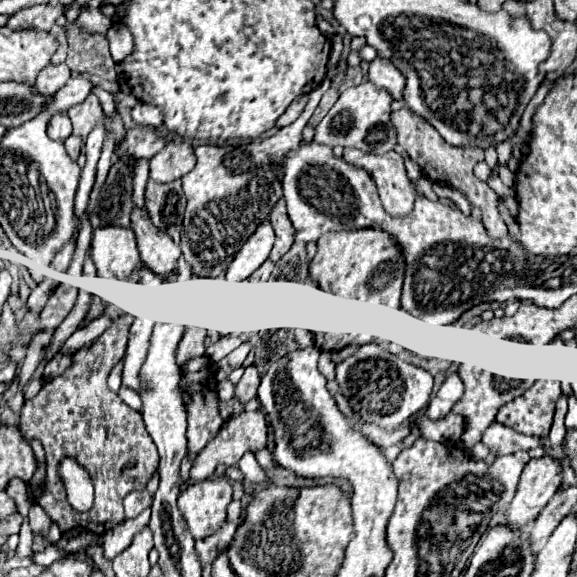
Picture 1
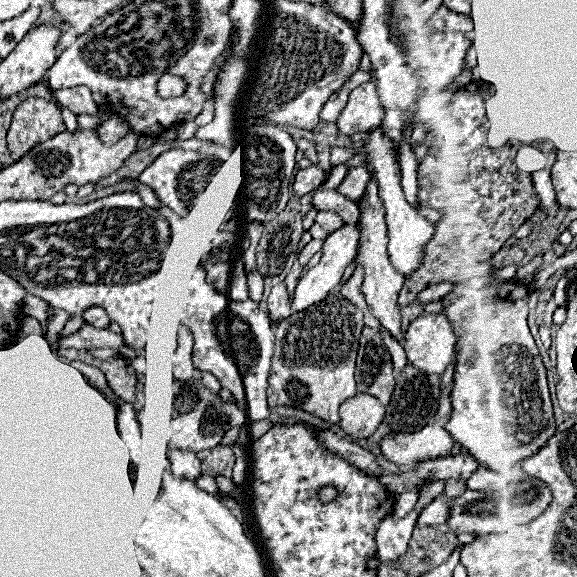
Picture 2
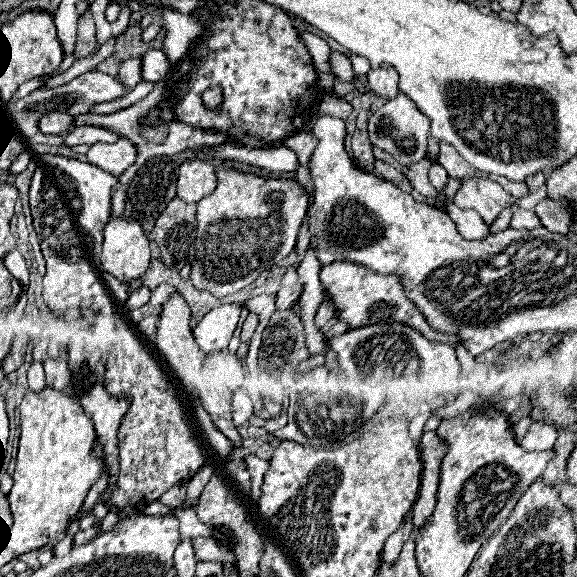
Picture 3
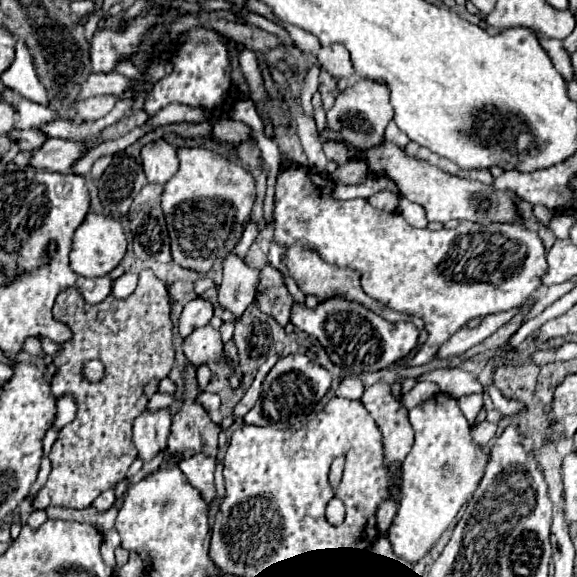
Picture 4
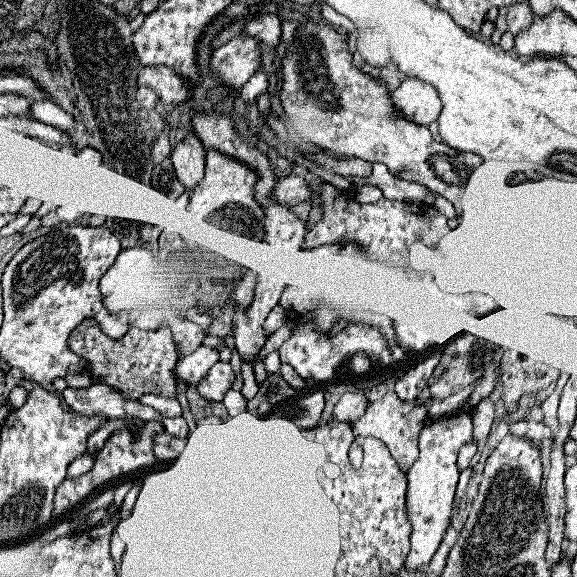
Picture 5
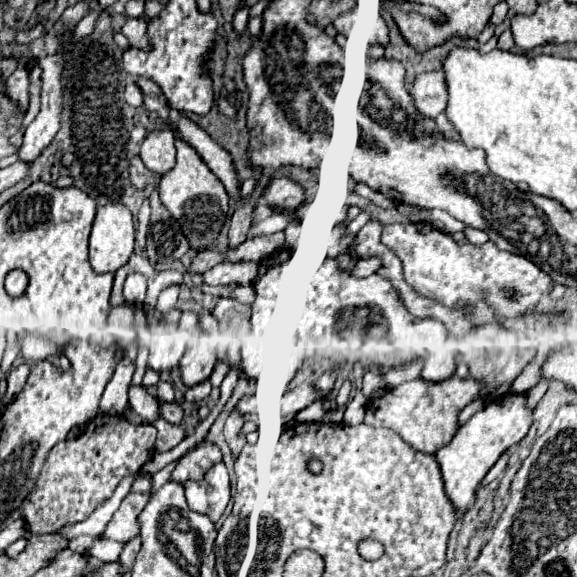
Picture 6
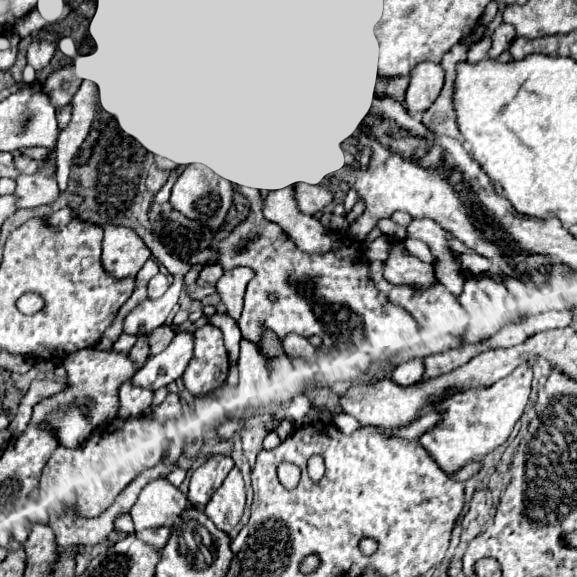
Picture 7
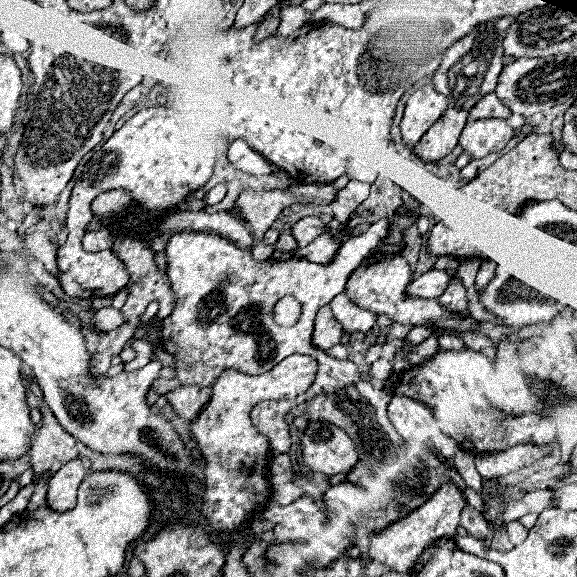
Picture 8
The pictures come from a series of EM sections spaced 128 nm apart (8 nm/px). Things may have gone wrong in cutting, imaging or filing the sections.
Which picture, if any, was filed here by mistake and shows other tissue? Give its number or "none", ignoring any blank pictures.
none

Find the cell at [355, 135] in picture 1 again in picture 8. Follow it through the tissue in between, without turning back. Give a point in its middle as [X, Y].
[61, 495]

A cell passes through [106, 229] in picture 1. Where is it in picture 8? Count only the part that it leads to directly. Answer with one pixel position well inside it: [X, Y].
[412, 421]

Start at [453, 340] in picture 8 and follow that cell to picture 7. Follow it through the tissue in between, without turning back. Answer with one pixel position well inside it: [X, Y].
[125, 344]

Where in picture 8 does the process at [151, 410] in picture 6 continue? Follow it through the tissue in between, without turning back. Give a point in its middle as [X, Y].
[455, 298]

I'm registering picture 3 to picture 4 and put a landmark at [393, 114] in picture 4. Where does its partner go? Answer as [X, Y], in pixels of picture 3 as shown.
[434, 121]

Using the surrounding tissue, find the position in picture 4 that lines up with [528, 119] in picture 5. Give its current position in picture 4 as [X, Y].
[494, 103]

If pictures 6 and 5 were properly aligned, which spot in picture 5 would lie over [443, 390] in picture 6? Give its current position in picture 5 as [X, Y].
[411, 401]

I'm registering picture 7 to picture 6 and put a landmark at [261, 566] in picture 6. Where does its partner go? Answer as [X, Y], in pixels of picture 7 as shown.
[274, 568]

